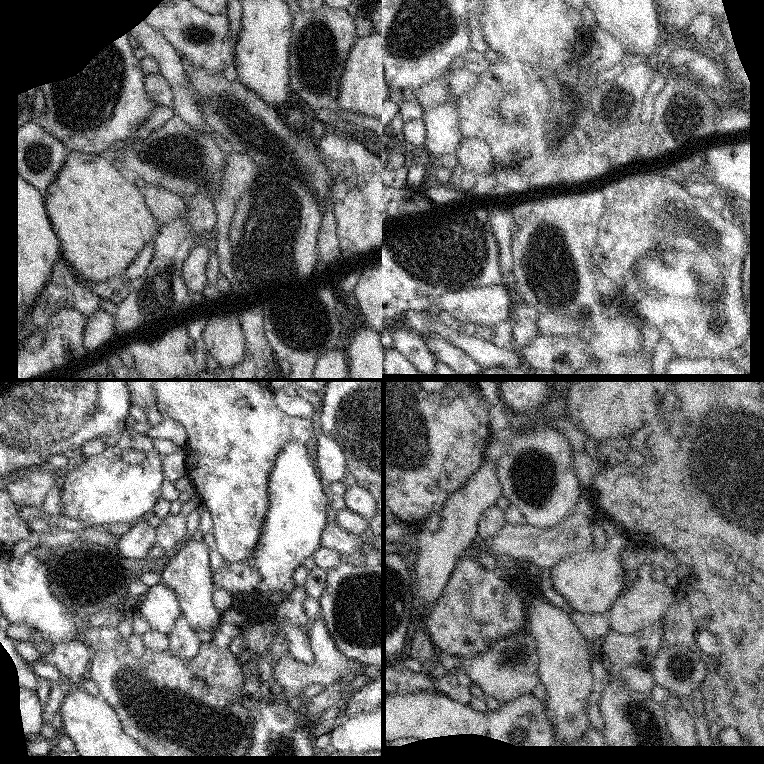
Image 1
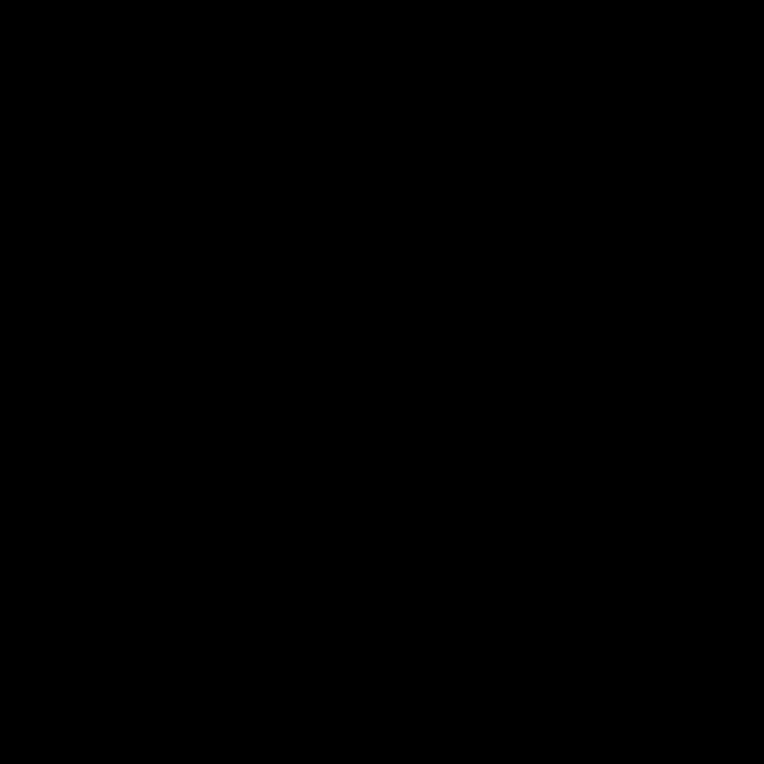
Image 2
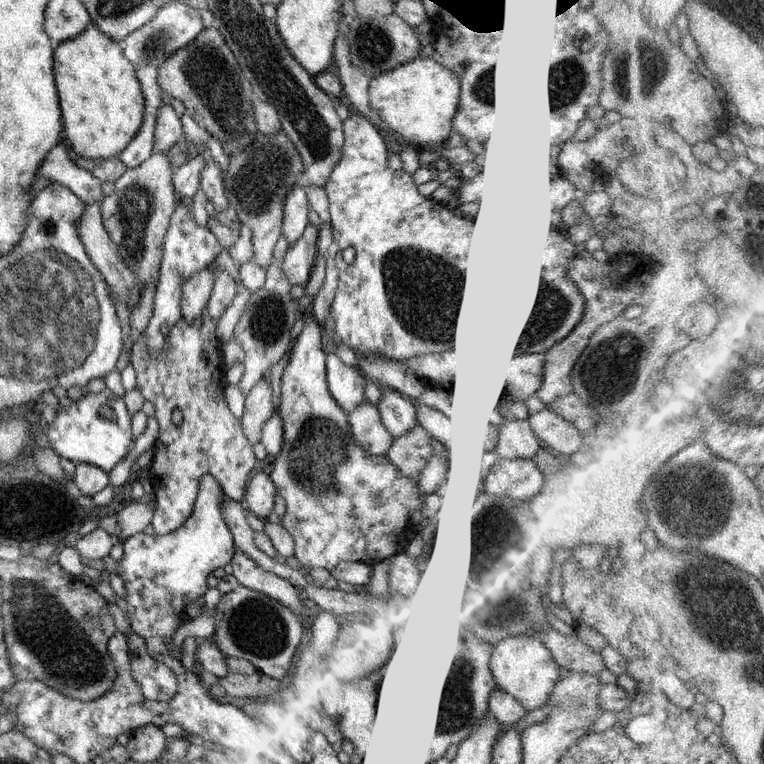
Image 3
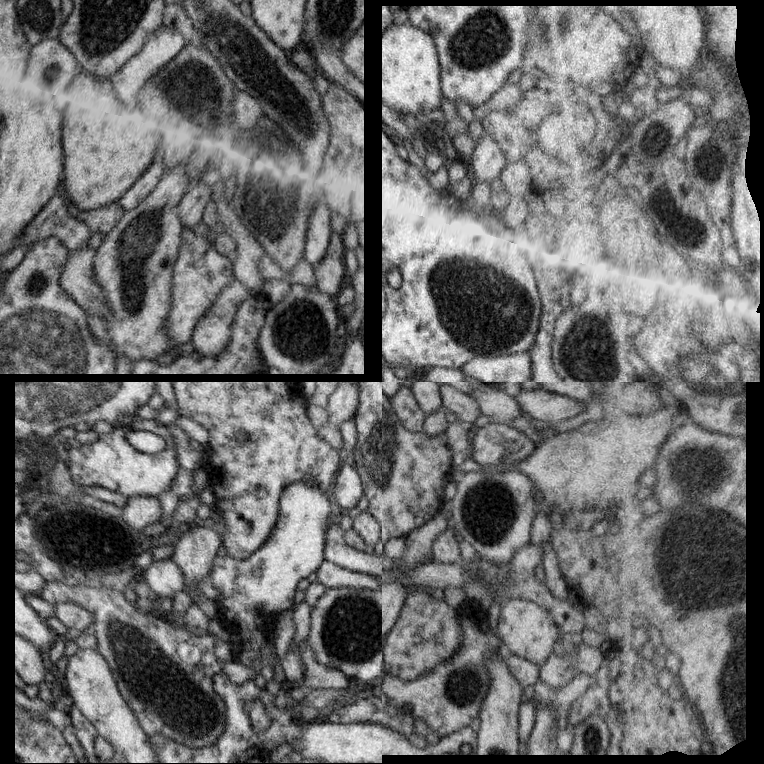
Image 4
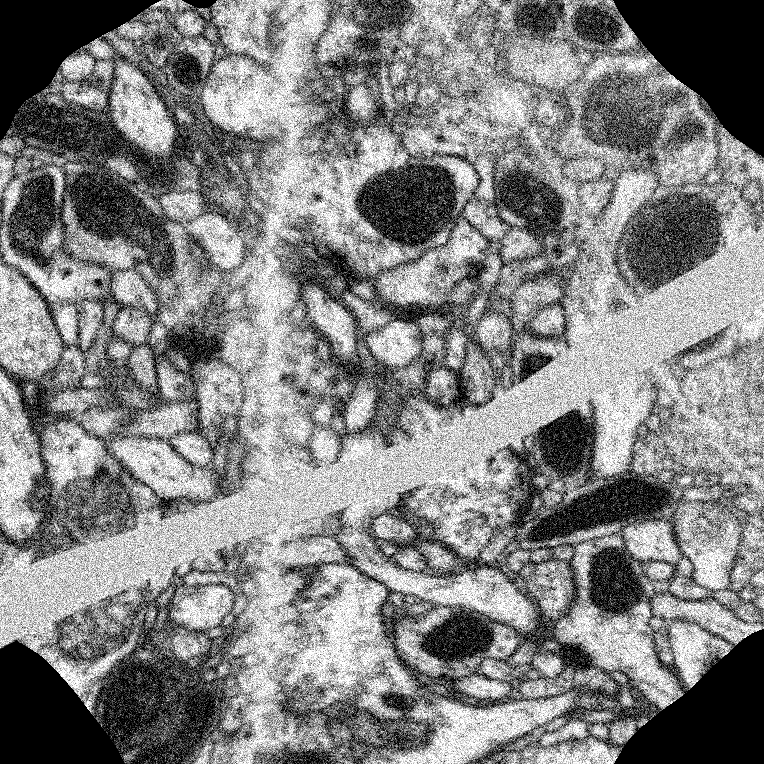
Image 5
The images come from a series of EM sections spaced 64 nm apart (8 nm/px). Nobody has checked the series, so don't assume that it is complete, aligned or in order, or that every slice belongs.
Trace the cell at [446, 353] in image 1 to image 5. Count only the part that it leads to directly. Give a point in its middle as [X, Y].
[489, 331]

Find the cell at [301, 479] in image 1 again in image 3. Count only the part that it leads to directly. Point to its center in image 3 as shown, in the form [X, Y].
[161, 574]

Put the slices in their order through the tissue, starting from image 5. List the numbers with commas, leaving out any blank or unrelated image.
5, 3, 4, 1

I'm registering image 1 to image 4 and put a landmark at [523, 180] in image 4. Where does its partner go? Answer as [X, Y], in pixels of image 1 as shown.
[485, 159]

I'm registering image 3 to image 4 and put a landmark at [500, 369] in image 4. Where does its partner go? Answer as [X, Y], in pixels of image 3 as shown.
[514, 372]

